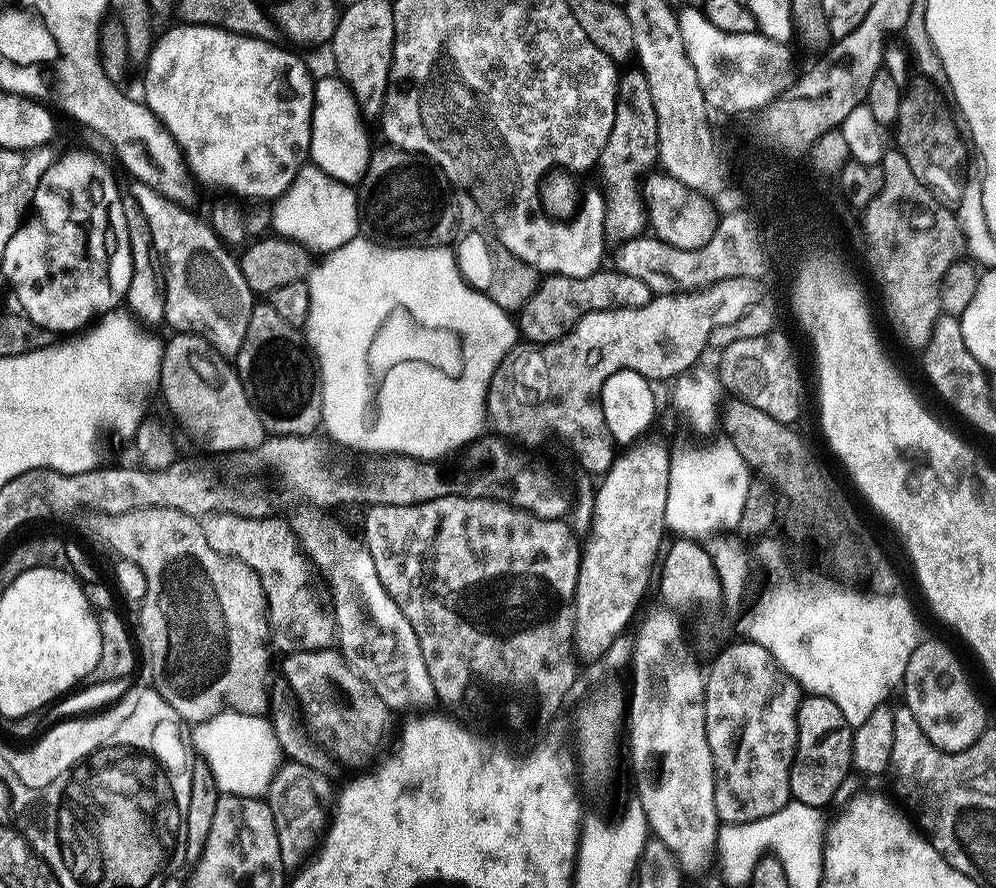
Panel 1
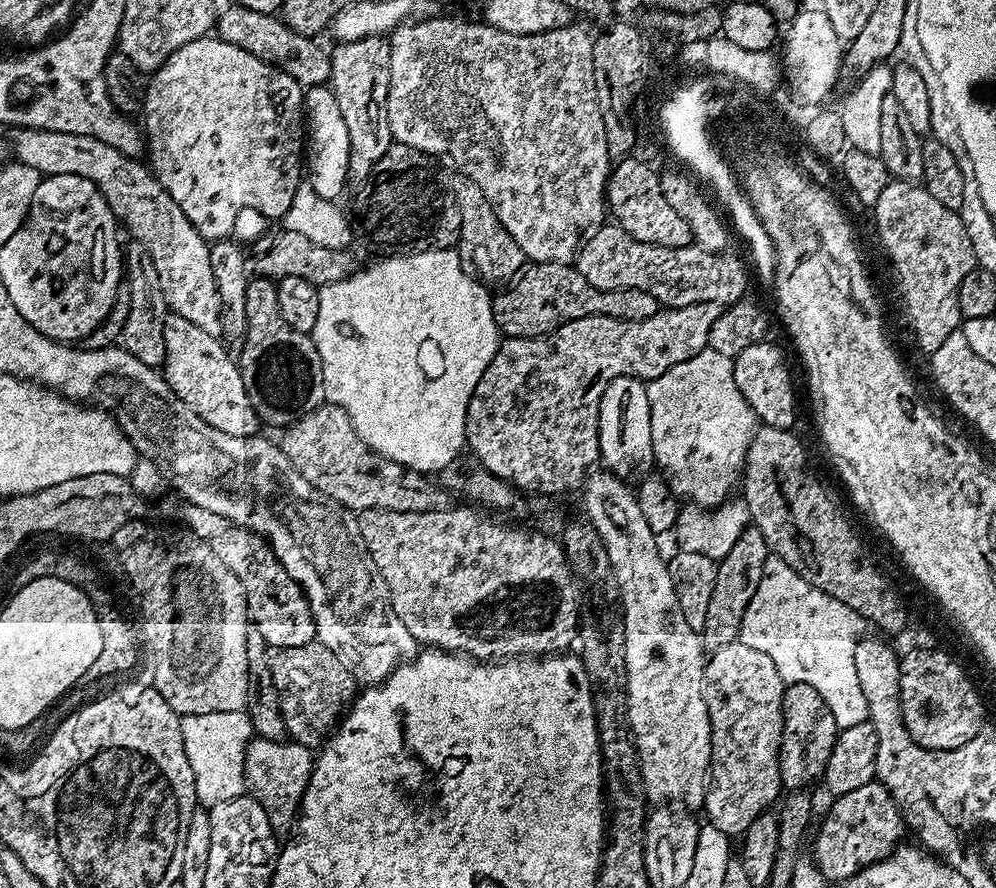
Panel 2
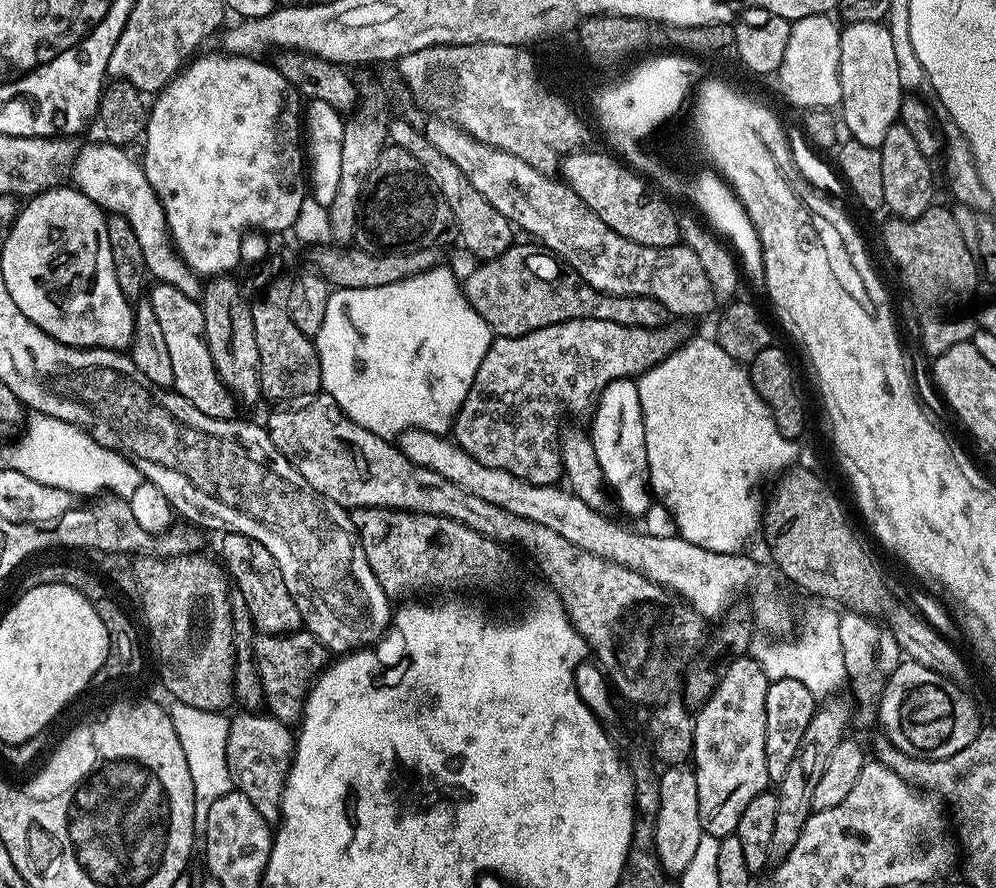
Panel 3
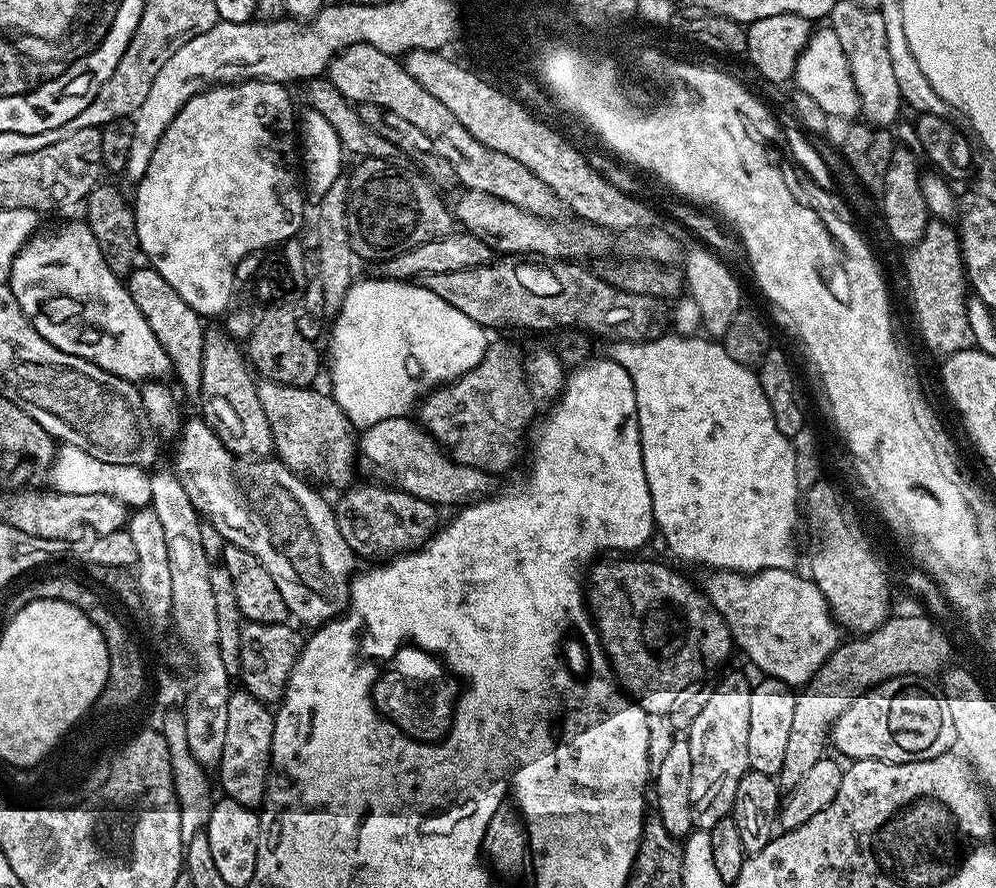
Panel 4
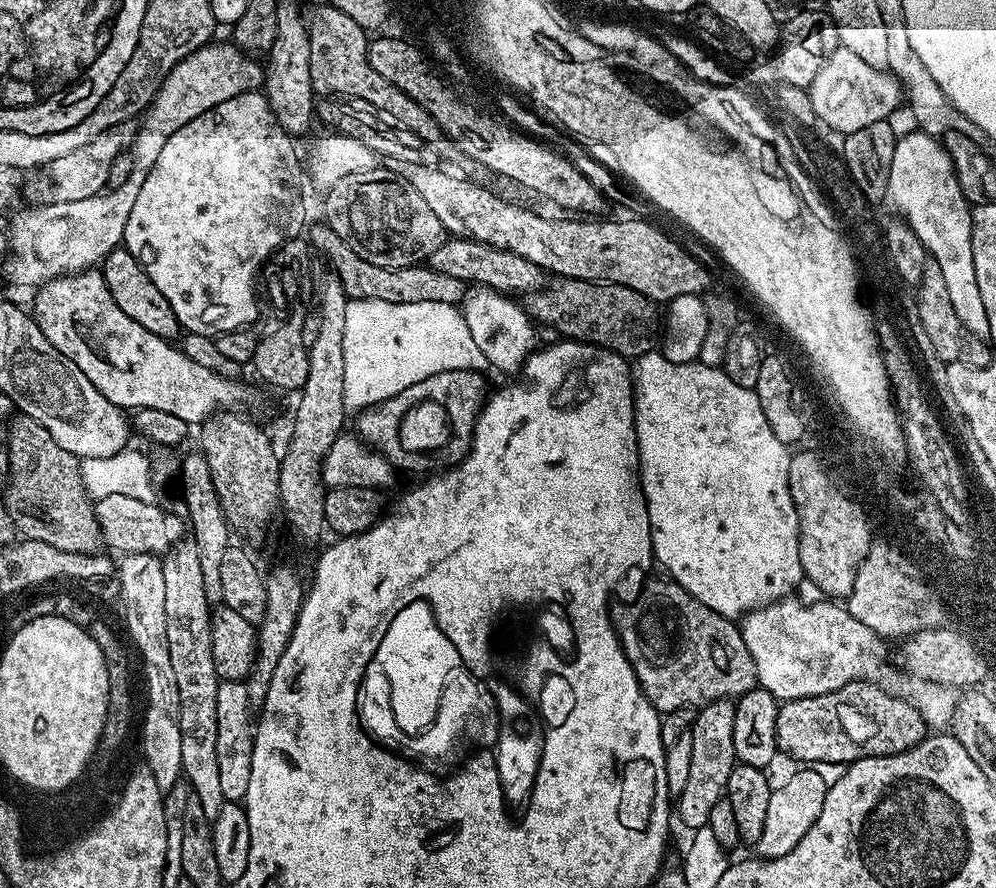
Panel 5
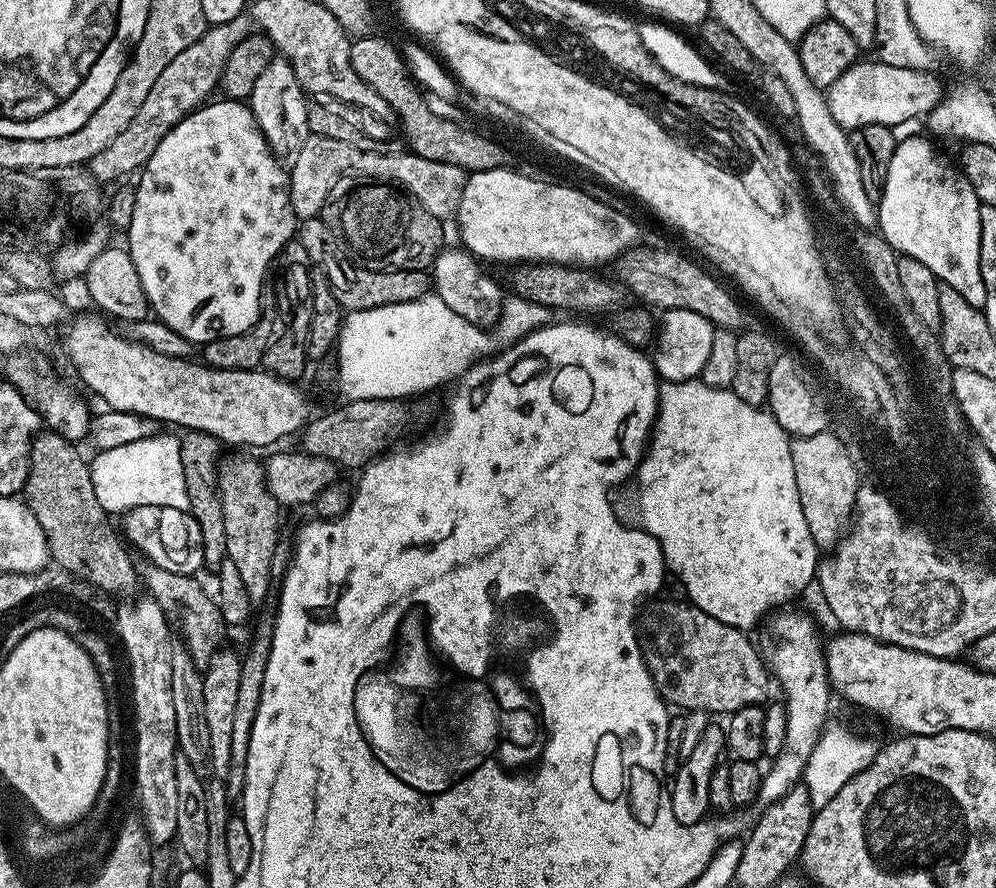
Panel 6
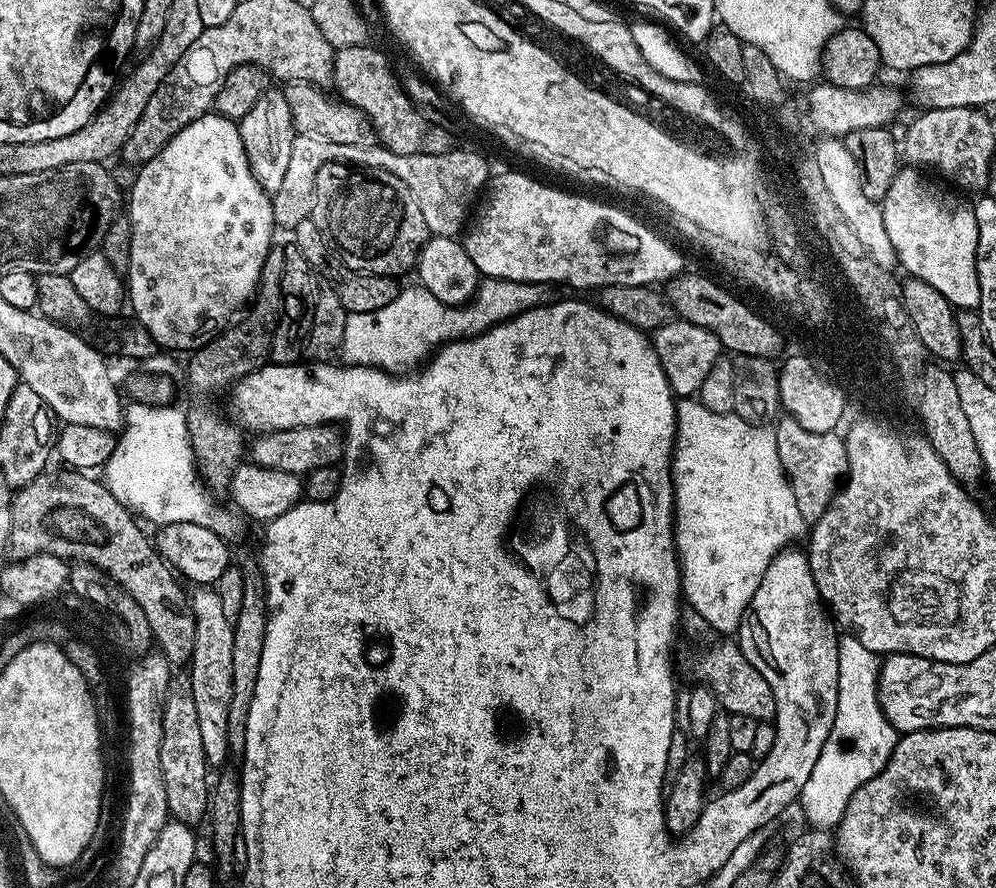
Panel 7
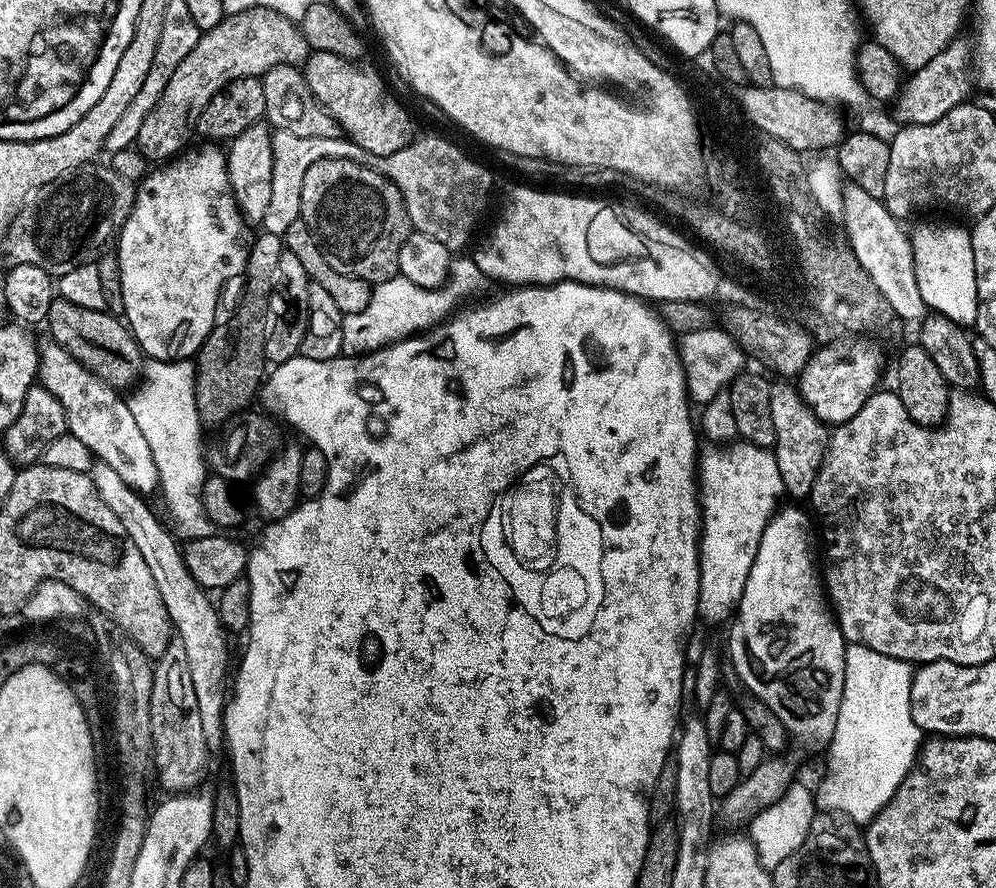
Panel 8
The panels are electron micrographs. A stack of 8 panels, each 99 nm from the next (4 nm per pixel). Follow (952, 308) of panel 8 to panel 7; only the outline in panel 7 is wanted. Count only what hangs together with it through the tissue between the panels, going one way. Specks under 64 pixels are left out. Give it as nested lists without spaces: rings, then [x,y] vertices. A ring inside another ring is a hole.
[[[904,166],[897,171],[893,176],[890,186],[886,190],[886,198],[880,204],[882,210],[882,222],[886,222],[886,234],[890,238],[890,246],[894,246],[896,251],[896,259],[899,267],[912,268],[911,275],[918,280],[925,280],[934,286],[934,290],[938,290],[938,294],[942,294],[952,304],[952,307],[957,310],[976,310],[980,306],[980,287],[978,286],[978,274],[976,273],[976,251],[978,250],[978,222],[976,221],[976,209],[971,203],[967,204],[963,200],[963,195],[957,194],[955,191],[949,190],[947,187],[939,188],[936,184],[931,184],[927,180],[925,173],[915,166]]]

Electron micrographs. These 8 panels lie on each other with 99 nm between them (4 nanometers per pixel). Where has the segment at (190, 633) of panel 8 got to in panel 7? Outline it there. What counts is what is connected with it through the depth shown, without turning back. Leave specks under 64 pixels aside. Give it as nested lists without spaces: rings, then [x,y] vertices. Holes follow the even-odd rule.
[[[208,586],[191,589],[192,605],[190,611],[196,620],[196,637],[190,661],[190,679],[194,694],[194,711],[198,714],[198,730],[202,733],[202,750],[213,769],[223,769],[229,763],[227,750],[227,722],[233,681],[233,621],[226,618],[222,611],[219,591]]]

